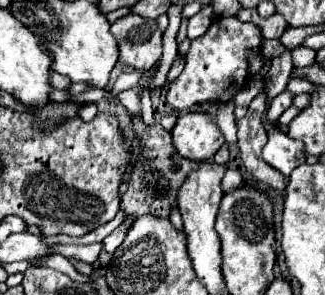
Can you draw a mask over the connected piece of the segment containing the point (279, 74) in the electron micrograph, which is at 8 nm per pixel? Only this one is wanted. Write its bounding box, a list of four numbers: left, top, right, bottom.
[262,50,293,121]

